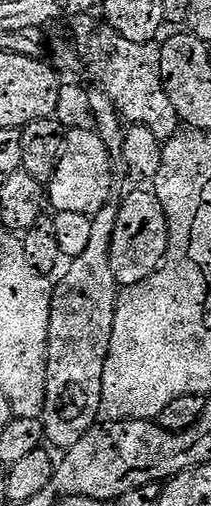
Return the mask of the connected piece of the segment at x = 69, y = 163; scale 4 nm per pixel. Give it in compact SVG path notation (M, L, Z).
M93 128L69 130L62 138L62 154L54 167L48 182L48 205L54 213L73 211L73 213L93 218L104 206L111 204L110 192L114 189L114 165L101 135Z

